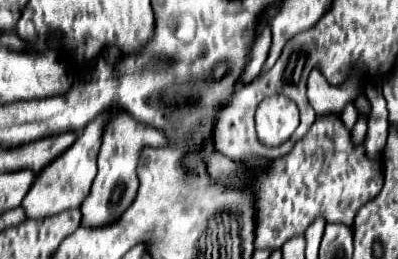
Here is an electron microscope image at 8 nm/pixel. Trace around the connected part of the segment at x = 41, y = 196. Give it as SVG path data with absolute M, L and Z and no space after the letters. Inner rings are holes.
M103 113L93 123L89 123L85 127L85 131L79 133L77 147L73 147L73 151L65 151L65 155L61 155L61 159L55 159L49 167L45 167L45 171L41 171L35 177L29 193L23 199L23 209L29 219L53 217L63 211L81 207L81 203L89 195L91 183L97 175L97 153L99 153L99 145L101 145L103 125L107 123L109 117L111 117L111 113Z

